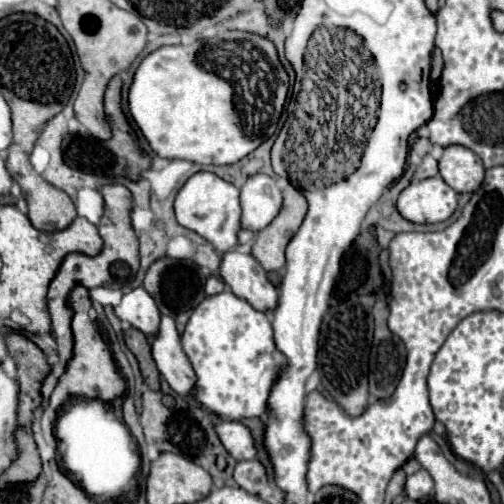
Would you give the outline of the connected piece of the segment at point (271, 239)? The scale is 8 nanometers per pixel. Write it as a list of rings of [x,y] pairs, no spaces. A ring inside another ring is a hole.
[[[287,186],[283,190],[281,212],[267,228],[257,232],[257,240],[255,240],[253,250],[251,250],[251,254],[259,260],[259,264],[267,272],[279,270],[285,266],[287,244],[293,238],[293,234],[299,230],[305,214],[307,214],[305,196],[297,188]]]

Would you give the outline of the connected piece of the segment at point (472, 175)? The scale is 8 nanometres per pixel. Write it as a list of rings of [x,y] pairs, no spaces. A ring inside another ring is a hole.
[[[445,146],[443,156],[439,158],[441,178],[457,192],[475,192],[481,186],[485,168],[481,158],[469,148]]]

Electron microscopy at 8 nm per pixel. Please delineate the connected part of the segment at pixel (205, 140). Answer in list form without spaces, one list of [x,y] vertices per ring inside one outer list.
[[[227,32],[225,36],[215,36],[209,40],[197,40],[189,46],[163,46],[159,50],[155,50],[153,54],[149,54],[137,68],[131,90],[129,90],[129,110],[137,122],[137,126],[141,128],[141,132],[145,134],[145,138],[149,140],[151,148],[161,156],[161,158],[183,158],[183,160],[191,160],[197,164],[235,164],[241,158],[245,158],[247,154],[251,154],[255,148],[259,148],[267,138],[271,138],[275,134],[277,122],[281,118],[283,112],[283,104],[287,100],[287,92],[289,92],[289,76],[287,70],[283,68],[279,56],[277,56],[277,48],[271,40],[251,34],[251,32]]]

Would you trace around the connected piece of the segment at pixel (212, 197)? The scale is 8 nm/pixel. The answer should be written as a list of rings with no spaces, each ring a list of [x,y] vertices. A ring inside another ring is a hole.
[[[211,172],[193,174],[175,198],[175,214],[181,226],[197,232],[201,238],[211,242],[219,252],[227,252],[239,246],[239,240],[237,240],[237,234],[241,230],[239,190],[233,184],[221,180],[219,176]]]

